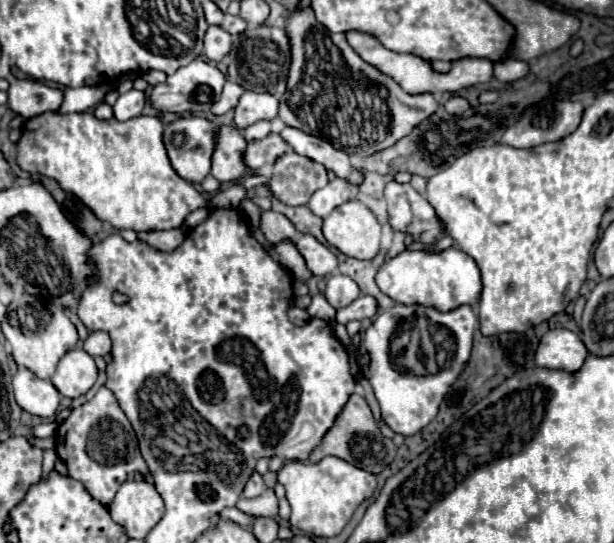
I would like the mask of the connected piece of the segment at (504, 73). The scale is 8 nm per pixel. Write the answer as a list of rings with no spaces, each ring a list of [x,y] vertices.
[[[506,59],[506,61],[500,61],[494,65],[494,77],[502,83],[512,83],[512,81],[518,81],[522,79],[526,73],[528,73],[528,63],[526,61],[520,61],[520,59]]]

